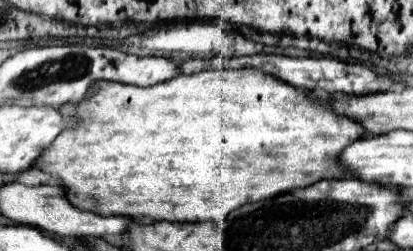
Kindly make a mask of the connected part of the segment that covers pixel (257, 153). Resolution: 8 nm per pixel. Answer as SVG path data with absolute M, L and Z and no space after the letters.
M205 70L193 76L179 74L173 80L155 84L155 86L133 86L133 84L95 84L95 92L81 104L65 104L61 106L63 114L71 114L81 118L81 124L73 130L61 132L51 148L47 148L39 156L39 168L53 178L61 178L67 190L67 198L75 200L73 204L79 208L91 208L93 212L101 212L103 216L121 214L121 216L151 216L155 220L169 220L169 222L203 222L213 220L223 224L229 212L241 208L249 202L267 200L271 196L279 196L283 192L291 192L295 188L307 188L323 178L343 178L343 168L335 164L335 156L351 144L351 140L359 140L359 136L367 136L355 120L347 120L347 116L335 116L331 108L323 108L323 104L315 104L315 100L307 100L305 90L297 90L291 84L283 84L277 76L267 76L259 70Z

